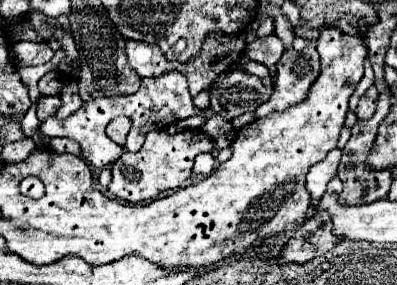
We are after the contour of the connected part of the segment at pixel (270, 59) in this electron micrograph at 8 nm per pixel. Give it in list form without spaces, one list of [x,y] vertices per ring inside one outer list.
[[[277,36],[259,38],[259,40],[255,40],[253,44],[249,44],[249,46],[245,48],[245,54],[249,54],[251,60],[261,62],[261,64],[265,64],[265,66],[269,68],[271,80],[273,80],[273,64],[279,62],[279,58],[281,58],[283,52],[285,52],[283,42],[281,42]]]

